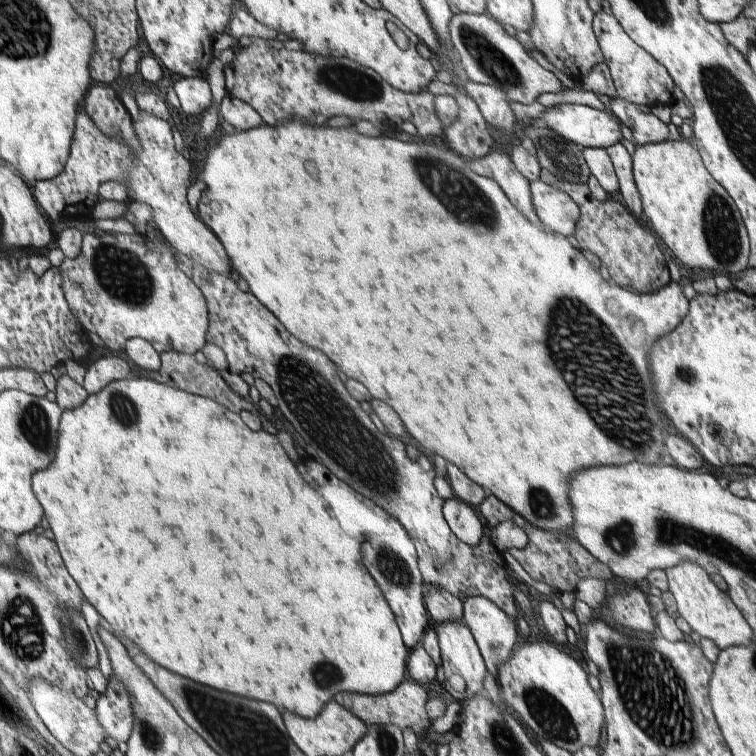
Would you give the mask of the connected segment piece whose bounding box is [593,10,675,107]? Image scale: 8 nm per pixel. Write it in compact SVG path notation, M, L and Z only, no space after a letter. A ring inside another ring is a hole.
M603 10L593 16L593 29L596 33L606 66L610 69L618 97L630 101L635 105L645 104L655 106L659 103L671 105L674 101L673 90L675 82L668 71L649 52L638 46L624 32L613 14Z

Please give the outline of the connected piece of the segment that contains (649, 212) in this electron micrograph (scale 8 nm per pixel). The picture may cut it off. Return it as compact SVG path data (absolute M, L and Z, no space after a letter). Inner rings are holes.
M677 135L663 143L637 146L633 179L650 226L682 264L731 274L749 267L751 248L742 215L728 191L708 172L698 149L686 138Z

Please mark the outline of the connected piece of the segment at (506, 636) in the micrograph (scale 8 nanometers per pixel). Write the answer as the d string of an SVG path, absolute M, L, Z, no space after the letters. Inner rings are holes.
M472 597L463 602L463 622L467 625L478 642L487 668L495 671L496 667L506 664L510 658L514 644L518 642L516 623L496 604L486 597Z

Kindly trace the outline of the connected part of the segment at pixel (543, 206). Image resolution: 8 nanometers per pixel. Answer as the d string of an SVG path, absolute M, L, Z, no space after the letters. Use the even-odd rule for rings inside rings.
M541 179L529 181L529 185L532 202L542 226L565 237L574 235L579 205L572 197Z

